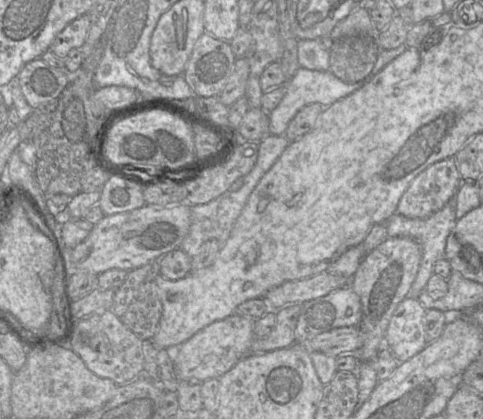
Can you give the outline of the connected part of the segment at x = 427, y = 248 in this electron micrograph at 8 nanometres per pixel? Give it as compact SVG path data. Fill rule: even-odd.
M454 197L442 209L429 217L408 218L396 212L384 222L389 237L409 237L416 240L422 248L420 266L408 297L417 298L421 291L425 289L429 278L433 275L434 263L445 257L447 237L455 227L456 221Z

